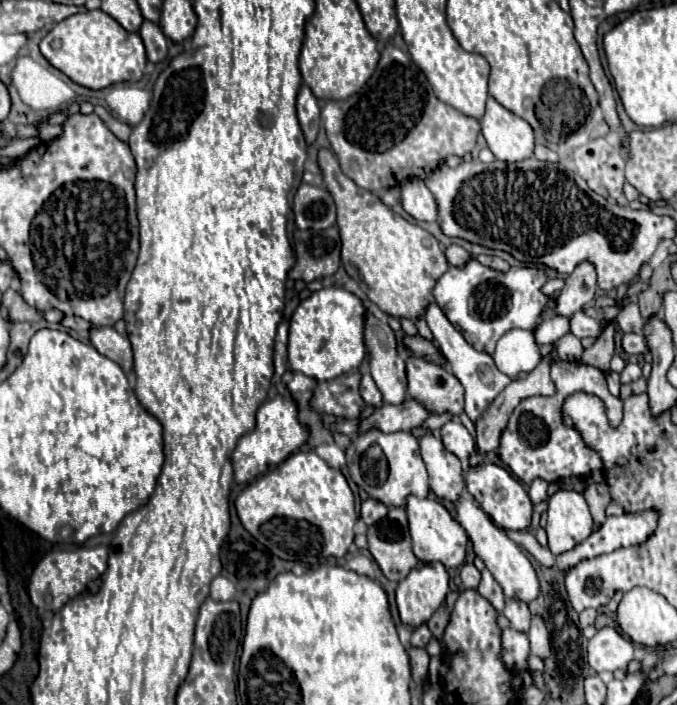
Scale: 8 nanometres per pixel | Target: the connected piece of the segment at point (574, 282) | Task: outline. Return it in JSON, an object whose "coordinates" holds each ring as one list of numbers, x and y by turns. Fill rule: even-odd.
{"coordinates":[[584,262,580,264,568,278,564,288,560,290,554,306,556,316,572,316,582,310,596,296,596,272,594,266]]}

